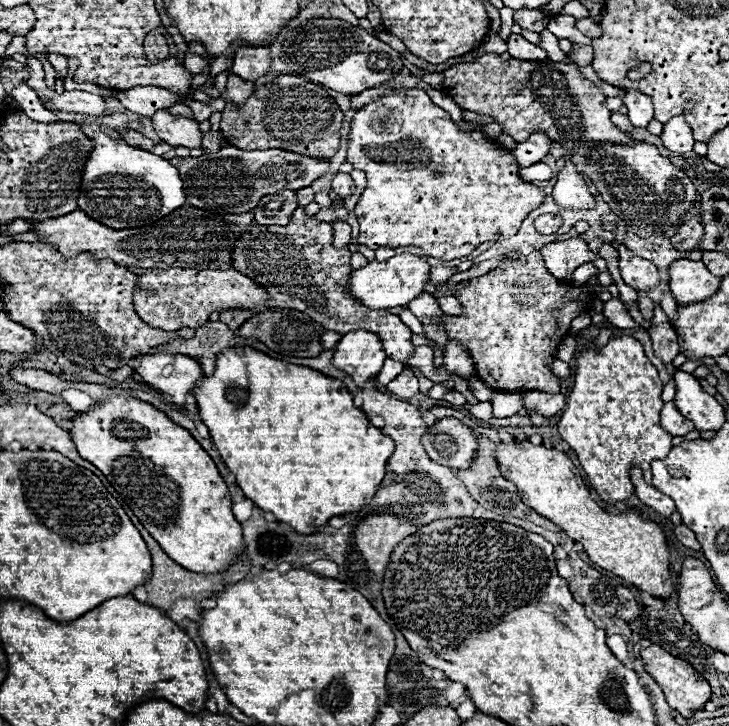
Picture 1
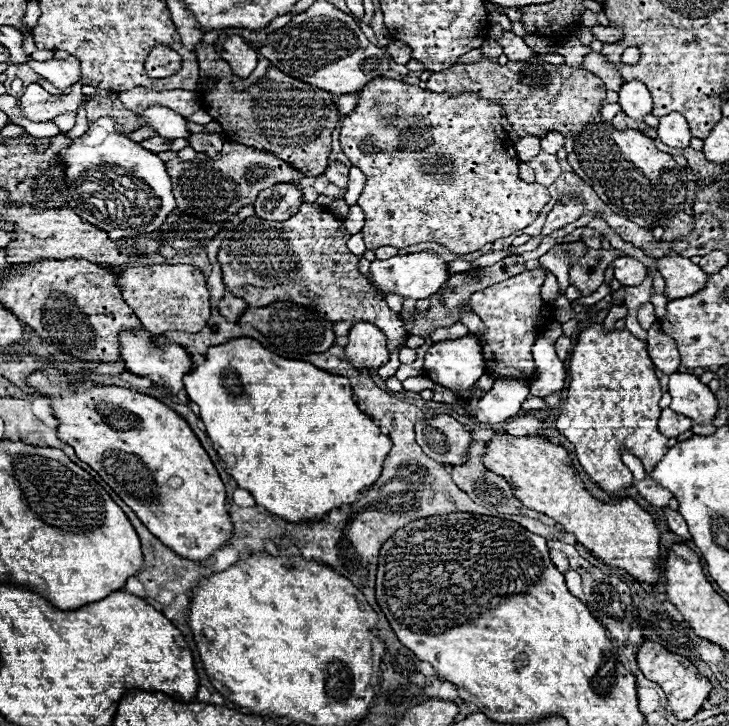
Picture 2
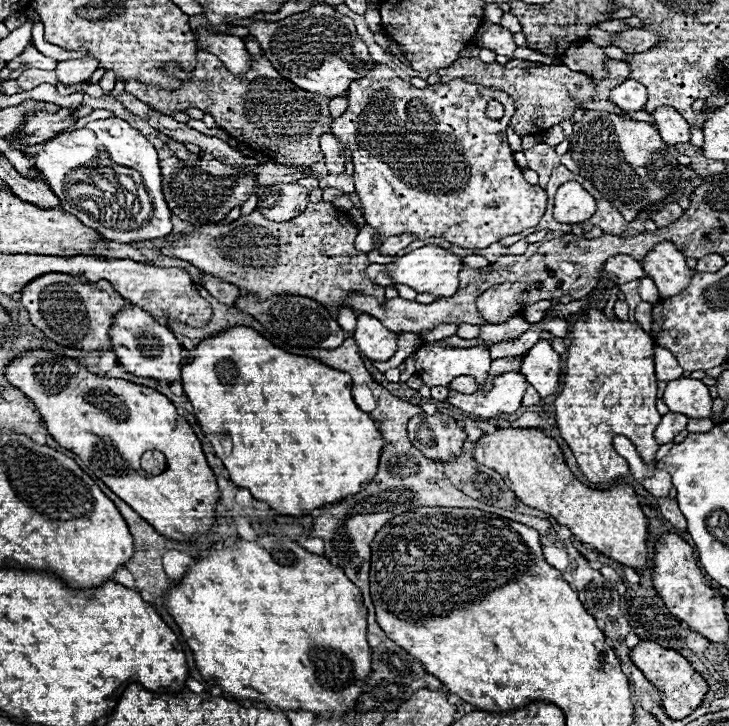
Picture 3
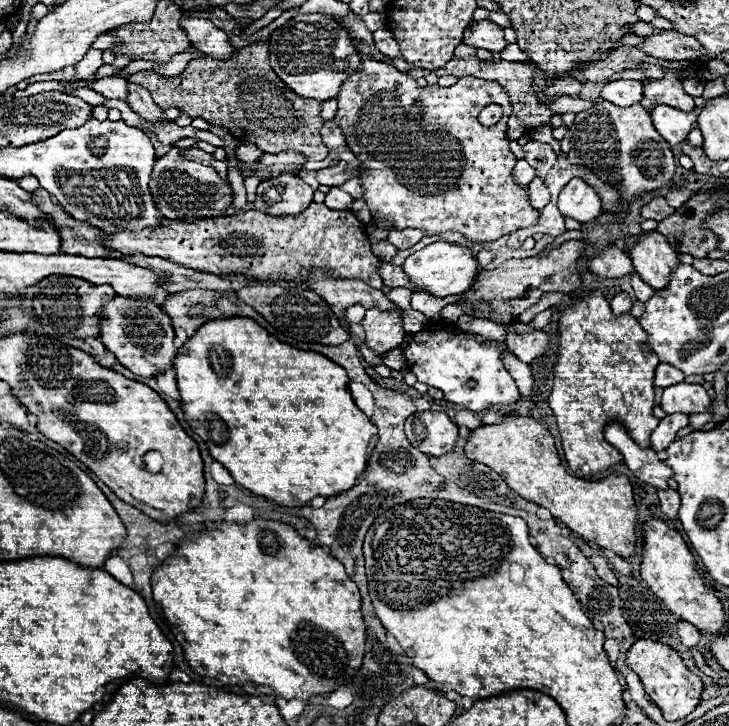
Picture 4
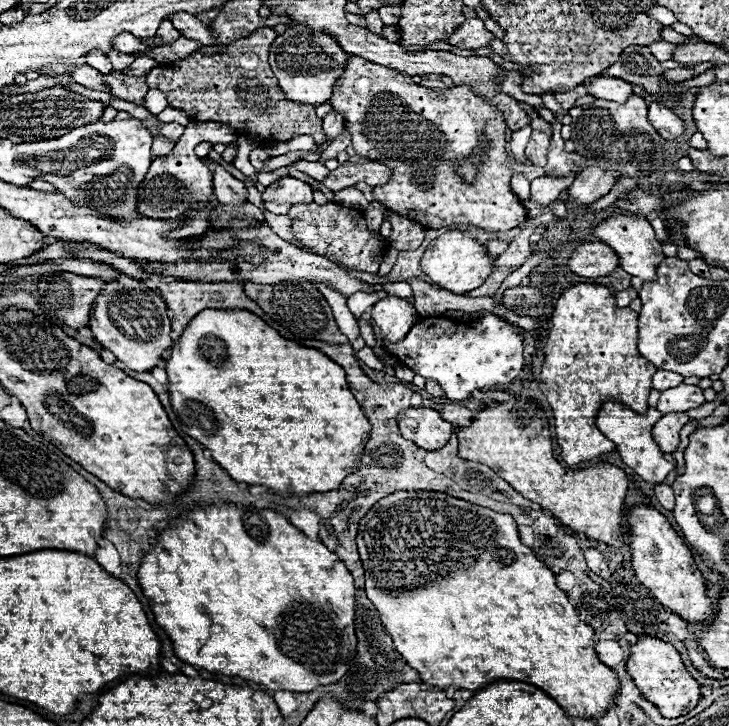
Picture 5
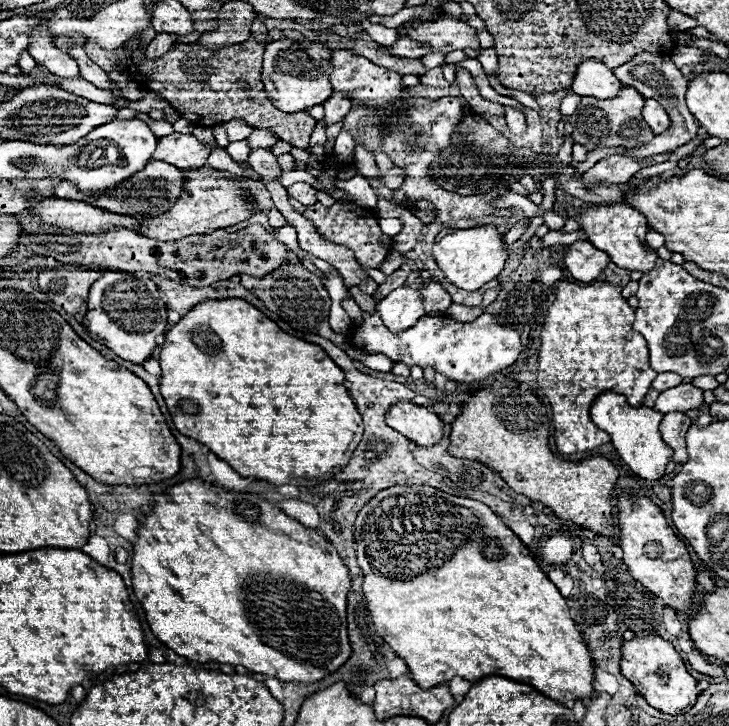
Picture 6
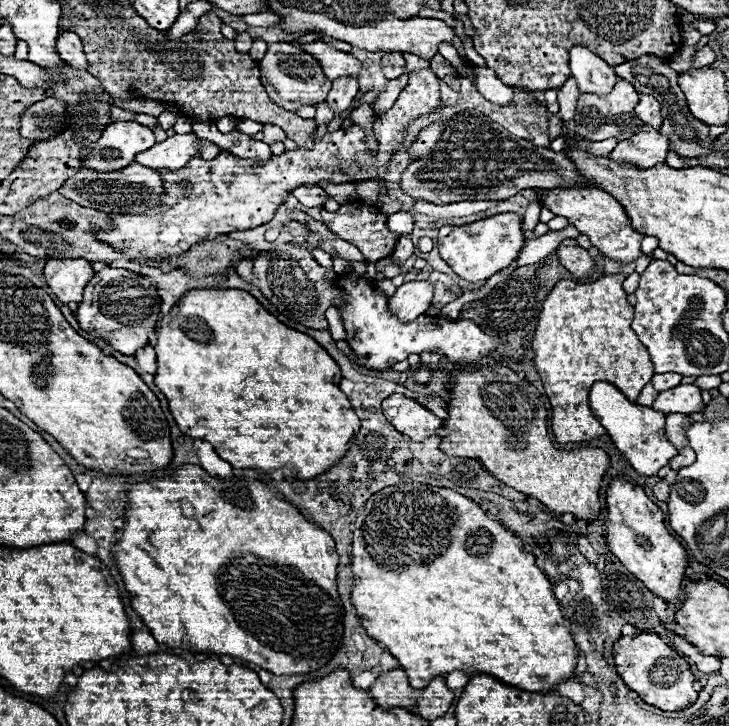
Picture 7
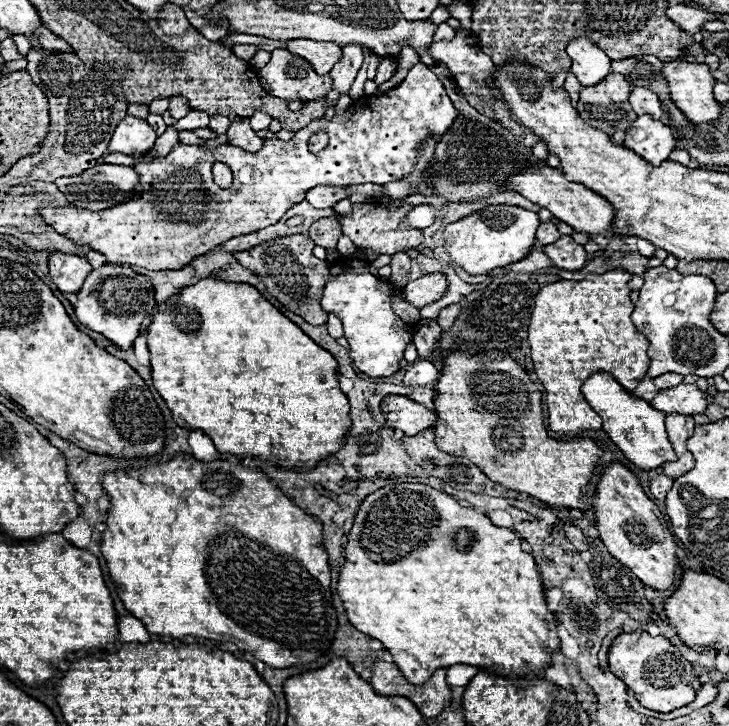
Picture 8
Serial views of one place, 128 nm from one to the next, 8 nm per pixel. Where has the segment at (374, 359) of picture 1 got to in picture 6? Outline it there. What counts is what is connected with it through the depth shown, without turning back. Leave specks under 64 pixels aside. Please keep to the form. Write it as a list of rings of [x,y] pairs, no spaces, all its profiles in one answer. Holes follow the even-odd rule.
[[[402,286],[392,290],[384,300],[378,302],[378,312],[392,332],[406,330],[416,324],[420,316],[424,316],[424,298],[422,290],[414,286]]]

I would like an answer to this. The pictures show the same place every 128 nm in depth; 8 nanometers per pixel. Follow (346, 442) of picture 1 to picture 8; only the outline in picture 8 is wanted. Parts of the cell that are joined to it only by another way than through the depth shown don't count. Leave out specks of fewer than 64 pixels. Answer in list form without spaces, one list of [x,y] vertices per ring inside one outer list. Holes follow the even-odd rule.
[[[208,278],[208,280],[200,280],[194,286],[182,288],[178,294],[174,294],[166,302],[158,304],[158,312],[154,314],[150,326],[146,328],[146,342],[148,342],[148,350],[150,350],[154,388],[166,400],[166,404],[174,416],[174,422],[180,428],[202,430],[204,434],[208,434],[218,452],[234,454],[234,456],[252,454],[252,456],[260,456],[262,460],[278,458],[278,460],[290,464],[291,468],[308,472],[320,460],[334,454],[334,450],[340,450],[340,442],[342,442],[344,434],[348,432],[352,420],[350,420],[348,400],[338,388],[338,362],[336,362],[336,358],[332,354],[328,354],[324,348],[316,346],[316,342],[312,342],[294,322],[290,322],[276,306],[272,306],[254,286],[244,284],[244,282],[222,282],[222,280]]]

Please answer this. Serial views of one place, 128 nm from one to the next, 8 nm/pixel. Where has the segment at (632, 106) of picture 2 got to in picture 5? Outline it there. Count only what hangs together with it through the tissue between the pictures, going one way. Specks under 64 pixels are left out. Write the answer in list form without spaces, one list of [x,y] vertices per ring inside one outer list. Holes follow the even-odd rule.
[[[598,74],[588,82],[588,94],[594,98],[600,98],[600,100],[624,104],[632,92],[634,92],[632,84],[628,84],[620,78],[604,76],[604,74]]]

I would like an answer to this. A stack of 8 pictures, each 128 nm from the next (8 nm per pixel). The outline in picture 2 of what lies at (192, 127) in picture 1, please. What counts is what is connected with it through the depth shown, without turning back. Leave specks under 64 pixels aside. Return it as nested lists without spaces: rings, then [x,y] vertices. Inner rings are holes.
[[[150,106],[142,114],[138,112],[138,116],[142,116],[146,120],[146,124],[156,130],[158,136],[174,140],[174,138],[188,138],[188,134],[190,134],[186,128],[186,118],[176,114],[170,108]]]

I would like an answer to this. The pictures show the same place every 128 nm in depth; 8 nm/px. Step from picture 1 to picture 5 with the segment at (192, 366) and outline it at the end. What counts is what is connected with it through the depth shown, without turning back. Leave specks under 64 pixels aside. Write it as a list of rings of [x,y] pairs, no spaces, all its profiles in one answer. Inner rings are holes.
[[[124,274],[118,276],[118,282],[116,278],[106,282],[102,292],[96,296],[90,314],[90,330],[106,350],[114,352],[120,362],[136,372],[152,370],[172,346],[170,318],[166,316],[162,296],[150,290],[144,282]]]

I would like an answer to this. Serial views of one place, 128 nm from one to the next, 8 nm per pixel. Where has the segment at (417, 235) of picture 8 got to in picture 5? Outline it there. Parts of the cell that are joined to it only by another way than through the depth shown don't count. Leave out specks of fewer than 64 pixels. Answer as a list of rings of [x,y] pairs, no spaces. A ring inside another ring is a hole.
[[[312,202],[312,204],[294,206],[288,216],[292,218],[292,232],[306,248],[310,248],[310,252],[326,256],[332,262],[340,262],[350,270],[378,274],[378,266],[388,250],[388,244],[378,234],[368,230],[360,210],[346,208],[334,202],[328,202],[324,206]]]

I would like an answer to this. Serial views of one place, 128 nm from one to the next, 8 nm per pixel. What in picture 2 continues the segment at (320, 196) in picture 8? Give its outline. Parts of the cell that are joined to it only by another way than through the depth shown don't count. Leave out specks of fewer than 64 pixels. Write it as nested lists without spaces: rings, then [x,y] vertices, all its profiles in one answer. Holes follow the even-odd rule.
[[[276,184],[262,190],[254,202],[256,216],[264,220],[284,222],[302,206],[302,188],[298,184]]]

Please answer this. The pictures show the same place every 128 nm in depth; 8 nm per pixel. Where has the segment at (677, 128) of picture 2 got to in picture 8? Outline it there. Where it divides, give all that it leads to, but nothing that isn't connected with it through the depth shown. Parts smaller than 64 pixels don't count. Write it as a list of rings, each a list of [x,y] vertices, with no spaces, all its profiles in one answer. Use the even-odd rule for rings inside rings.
[[[634,86],[628,100],[630,100],[630,104],[632,104],[636,114],[650,114],[656,120],[662,118],[660,100],[658,100],[658,96],[652,90],[642,88],[642,86]]]

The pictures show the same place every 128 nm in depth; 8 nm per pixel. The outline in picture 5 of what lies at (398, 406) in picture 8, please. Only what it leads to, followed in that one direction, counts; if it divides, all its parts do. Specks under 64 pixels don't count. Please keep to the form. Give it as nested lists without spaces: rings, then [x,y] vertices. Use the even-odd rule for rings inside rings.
[[[406,408],[398,414],[400,418],[396,418],[398,422],[398,428],[400,428],[400,434],[406,438],[406,440],[412,440],[416,446],[424,448],[424,450],[438,450],[440,446],[444,446],[450,436],[452,436],[452,424],[442,420],[440,418],[440,412],[432,410],[432,408]]]

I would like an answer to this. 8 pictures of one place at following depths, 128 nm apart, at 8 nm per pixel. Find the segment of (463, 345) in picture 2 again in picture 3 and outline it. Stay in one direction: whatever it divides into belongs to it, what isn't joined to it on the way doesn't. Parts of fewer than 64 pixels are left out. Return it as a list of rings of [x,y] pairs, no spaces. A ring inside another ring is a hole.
[[[424,342],[414,354],[416,374],[426,386],[450,386],[456,376],[474,376],[482,386],[490,372],[490,352],[478,348],[454,348]],[[506,372],[494,378],[494,384],[488,392],[478,390],[474,394],[460,394],[456,390],[448,390],[448,402],[480,418],[494,418],[498,416],[498,412],[500,414],[516,412],[520,408],[524,390],[526,390],[524,376],[516,372]]]

